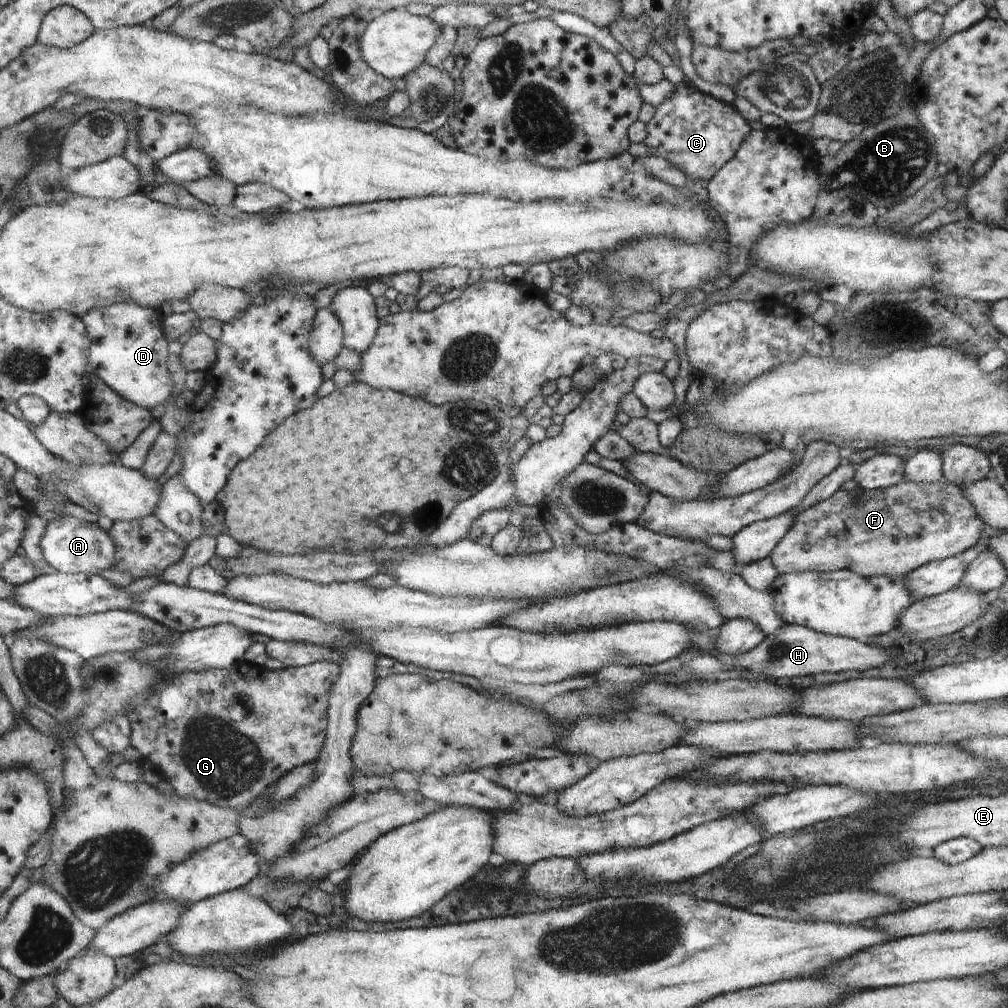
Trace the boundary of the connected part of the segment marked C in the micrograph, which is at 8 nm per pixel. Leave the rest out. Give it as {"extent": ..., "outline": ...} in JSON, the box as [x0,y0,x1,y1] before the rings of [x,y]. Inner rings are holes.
{"extent":[642,81,750,192],"outline":[[[684,81],[674,86],[674,94],[655,108],[654,117],[645,125],[647,136],[642,143],[650,148],[650,157],[662,158],[688,176],[689,187],[682,192],[688,192],[700,180],[713,179],[734,158],[742,140],[750,134],[748,122],[734,110],[734,106],[729,103],[722,106],[720,100]]]}

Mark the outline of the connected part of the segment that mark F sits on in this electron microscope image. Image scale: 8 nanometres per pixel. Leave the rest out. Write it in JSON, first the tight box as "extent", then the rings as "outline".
{"extent":[768,481,984,577],"outline":[[[904,481],[894,487],[874,491],[857,487],[852,491],[838,490],[827,500],[802,510],[796,516],[789,533],[768,558],[772,560],[772,566],[779,575],[851,569],[864,577],[907,576],[934,560],[943,560],[969,551],[980,542],[984,524],[972,502],[957,485]]]}

